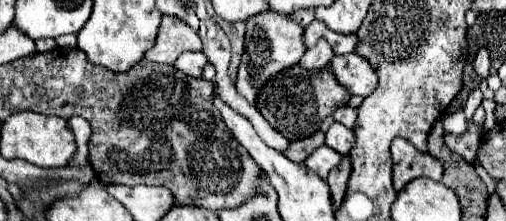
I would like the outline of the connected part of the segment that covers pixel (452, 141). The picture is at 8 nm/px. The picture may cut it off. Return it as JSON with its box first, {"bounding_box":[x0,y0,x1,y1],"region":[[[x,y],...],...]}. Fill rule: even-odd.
{"bounding_box":[445,121,481,163],"region":[[[469,121],[469,129],[465,135],[457,137],[457,135],[445,135],[445,145],[449,151],[457,153],[461,159],[465,159],[467,163],[475,161],[475,153],[479,149],[479,141],[481,141],[481,127],[475,127],[473,121]]]}

